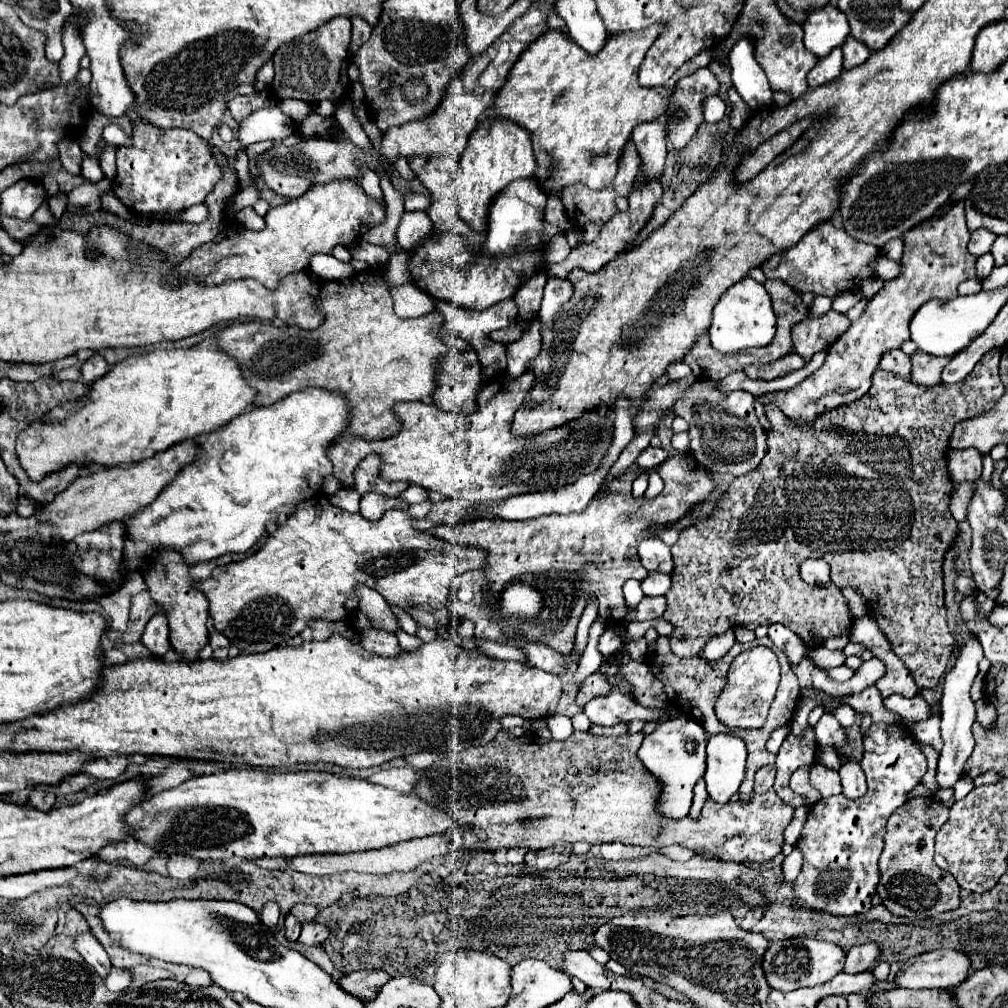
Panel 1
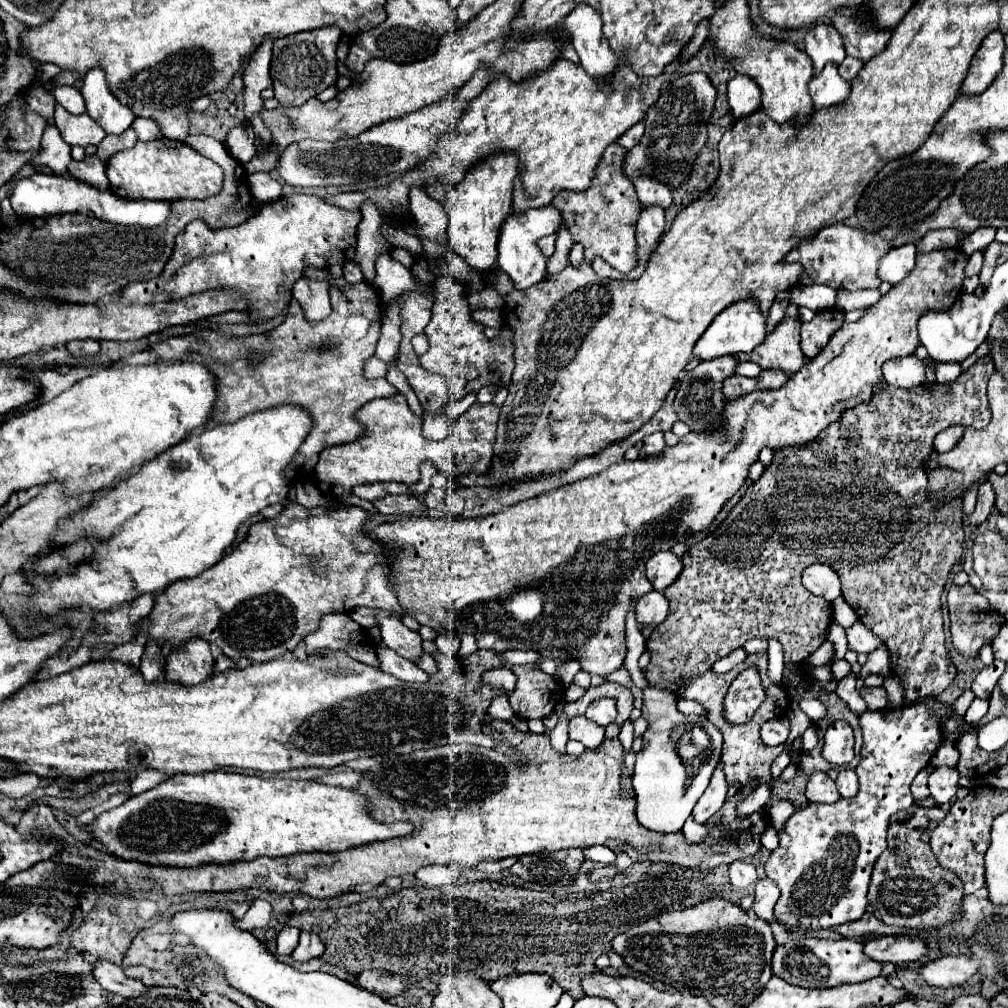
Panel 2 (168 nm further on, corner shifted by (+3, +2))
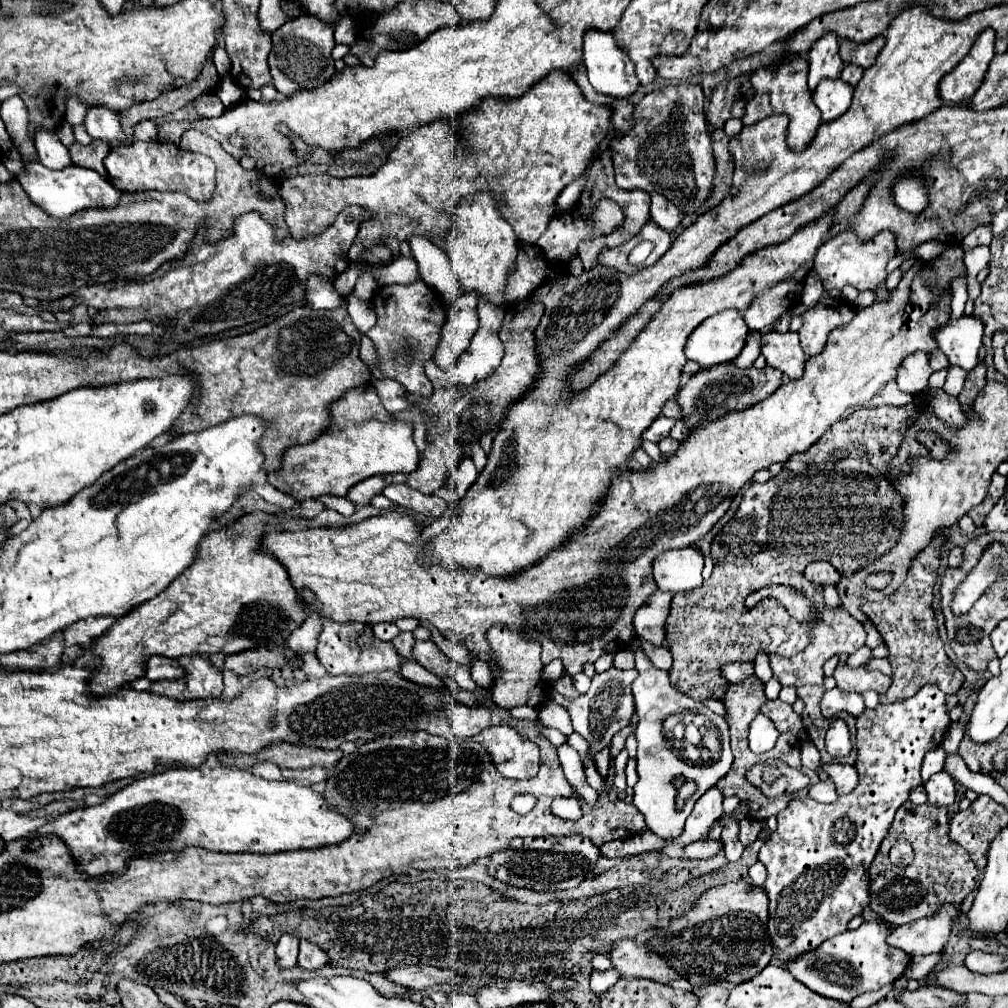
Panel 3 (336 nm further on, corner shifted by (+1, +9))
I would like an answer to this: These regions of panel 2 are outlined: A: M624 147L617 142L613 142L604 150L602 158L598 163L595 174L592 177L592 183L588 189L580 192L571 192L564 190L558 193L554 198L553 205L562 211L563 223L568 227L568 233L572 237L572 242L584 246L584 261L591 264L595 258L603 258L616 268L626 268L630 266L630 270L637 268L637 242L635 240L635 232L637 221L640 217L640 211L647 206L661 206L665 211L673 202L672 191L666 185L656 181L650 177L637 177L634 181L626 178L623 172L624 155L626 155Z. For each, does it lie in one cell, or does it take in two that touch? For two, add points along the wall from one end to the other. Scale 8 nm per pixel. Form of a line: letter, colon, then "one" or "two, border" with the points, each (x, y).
A: two, border (633, 181), (636, 197), (642, 207)

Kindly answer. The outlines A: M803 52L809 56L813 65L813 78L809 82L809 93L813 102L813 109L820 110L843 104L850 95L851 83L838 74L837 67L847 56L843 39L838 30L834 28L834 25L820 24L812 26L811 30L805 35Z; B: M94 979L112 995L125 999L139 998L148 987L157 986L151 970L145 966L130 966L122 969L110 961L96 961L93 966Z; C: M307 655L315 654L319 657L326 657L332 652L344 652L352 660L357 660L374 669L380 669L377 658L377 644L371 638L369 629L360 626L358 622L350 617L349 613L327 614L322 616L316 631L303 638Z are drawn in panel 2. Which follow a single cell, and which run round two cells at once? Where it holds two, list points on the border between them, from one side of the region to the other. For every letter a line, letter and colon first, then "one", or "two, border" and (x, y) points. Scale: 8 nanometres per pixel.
A: two, border (836, 67), (829, 62), (818, 73), (813, 75)
B: two, border (125, 969), (124, 972), (127, 975), (136, 978), (147, 987)
C: one

